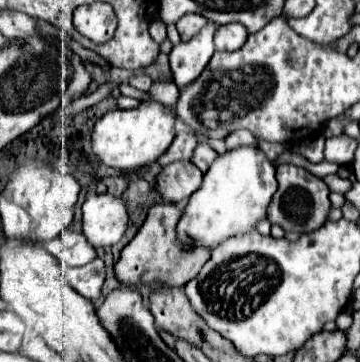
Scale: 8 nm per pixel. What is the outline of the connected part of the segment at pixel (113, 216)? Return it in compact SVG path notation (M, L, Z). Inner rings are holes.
M89 191L83 203L83 235L95 247L115 245L127 229L127 209L109 193Z

